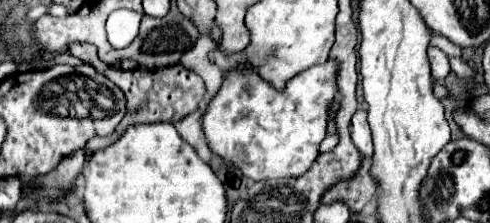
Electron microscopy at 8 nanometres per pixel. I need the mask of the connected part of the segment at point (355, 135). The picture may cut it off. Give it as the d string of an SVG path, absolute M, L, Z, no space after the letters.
M357 109L351 119L351 139L353 145L361 151L363 157L373 155L373 141L371 141L371 129L367 121L367 111Z

